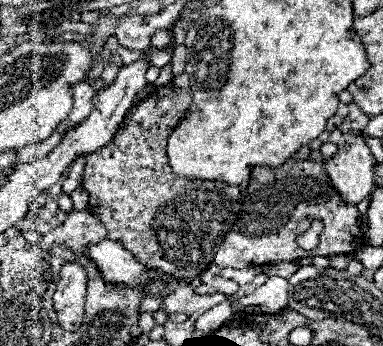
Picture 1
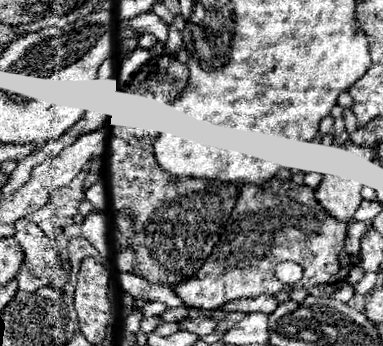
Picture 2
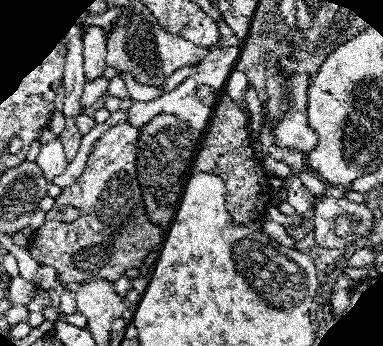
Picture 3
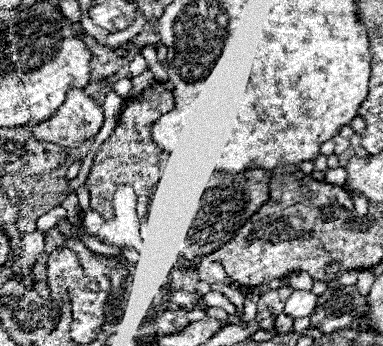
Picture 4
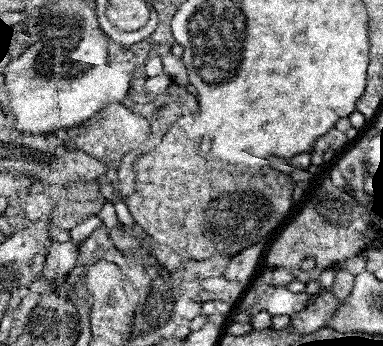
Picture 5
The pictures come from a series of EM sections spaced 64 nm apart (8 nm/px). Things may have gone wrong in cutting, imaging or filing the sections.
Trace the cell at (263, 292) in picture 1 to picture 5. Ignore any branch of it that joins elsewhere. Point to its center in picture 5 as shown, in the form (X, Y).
(284, 303)

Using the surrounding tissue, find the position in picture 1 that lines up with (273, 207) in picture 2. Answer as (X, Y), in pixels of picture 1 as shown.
(291, 183)

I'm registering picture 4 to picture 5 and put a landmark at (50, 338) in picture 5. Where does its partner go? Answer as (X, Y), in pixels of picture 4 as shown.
(32, 323)

